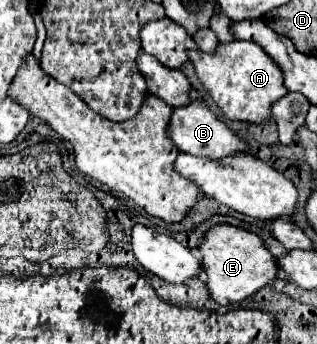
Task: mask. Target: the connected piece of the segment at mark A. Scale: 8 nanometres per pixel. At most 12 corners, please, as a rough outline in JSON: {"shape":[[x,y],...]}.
{"shape":[[258,44],[188,54],[228,120],[266,124],[288,94]]}

